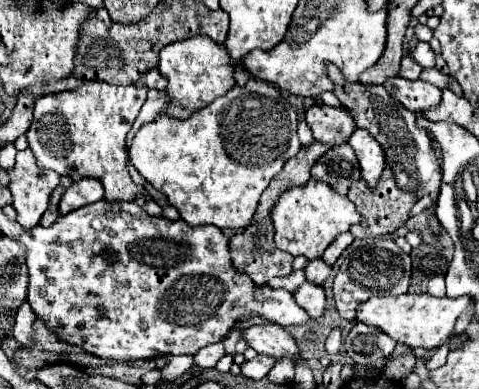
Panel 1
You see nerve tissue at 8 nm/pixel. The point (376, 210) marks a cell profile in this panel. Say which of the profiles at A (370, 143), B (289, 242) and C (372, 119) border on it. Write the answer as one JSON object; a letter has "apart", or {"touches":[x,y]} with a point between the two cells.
{"A":{"touches":[377,180]},"B":{"touches":[356,210]},"C":{"touches":[398,183]}}

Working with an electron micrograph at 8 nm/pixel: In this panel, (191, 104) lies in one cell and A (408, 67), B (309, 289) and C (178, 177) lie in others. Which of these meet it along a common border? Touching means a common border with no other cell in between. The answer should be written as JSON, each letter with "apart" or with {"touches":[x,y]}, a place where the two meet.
{"A":"apart","B":"apart","C":{"touches":[198,109]}}

